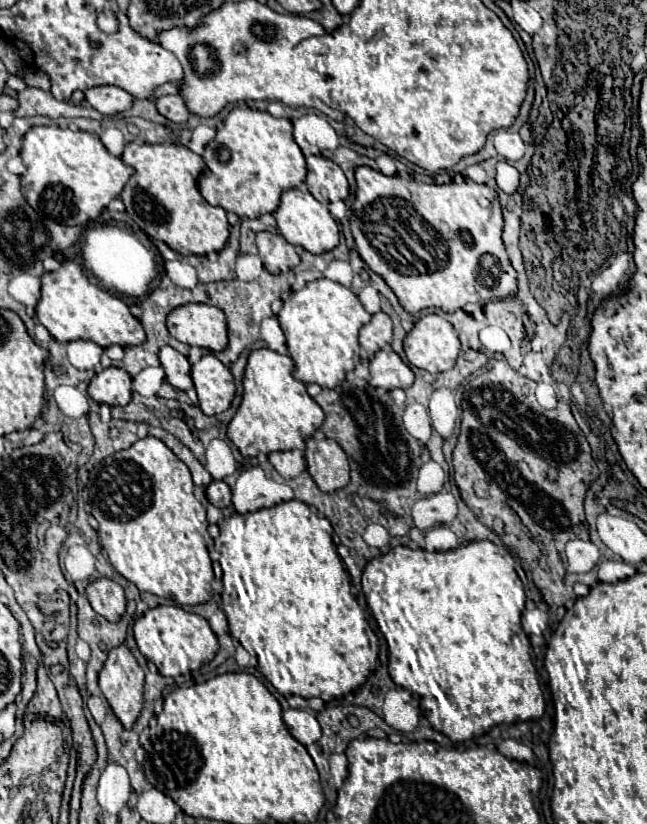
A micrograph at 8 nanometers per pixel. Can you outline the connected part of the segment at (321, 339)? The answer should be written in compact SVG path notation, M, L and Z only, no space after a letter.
M320 277L306 283L304 289L292 291L280 313L276 315L286 335L288 353L294 361L294 377L302 383L318 383L320 387L334 389L344 381L346 373L360 363L358 331L370 321L370 313L362 307L360 299L346 287Z

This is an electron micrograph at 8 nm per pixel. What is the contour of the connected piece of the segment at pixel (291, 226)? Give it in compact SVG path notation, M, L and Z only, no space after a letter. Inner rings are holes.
M294 187L294 189L284 191L280 197L280 205L274 211L274 219L278 223L280 235L292 245L300 245L318 255L324 251L330 251L338 245L340 235L338 235L336 221L332 219L328 207L322 205L320 201L316 201L306 187Z

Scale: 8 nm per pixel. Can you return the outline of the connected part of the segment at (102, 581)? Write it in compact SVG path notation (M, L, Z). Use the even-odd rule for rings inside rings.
M98 577L90 581L86 587L86 597L92 609L108 621L120 621L120 617L126 611L124 589L108 577Z

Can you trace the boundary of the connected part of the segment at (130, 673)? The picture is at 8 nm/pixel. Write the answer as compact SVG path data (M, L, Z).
M124 643L108 651L108 659L98 673L98 683L114 715L124 727L132 727L144 703L144 671Z

